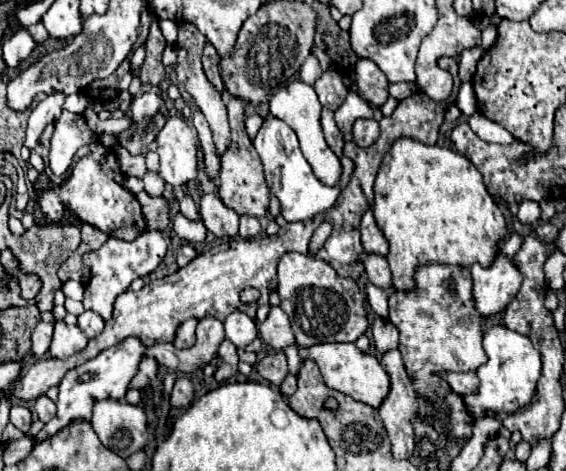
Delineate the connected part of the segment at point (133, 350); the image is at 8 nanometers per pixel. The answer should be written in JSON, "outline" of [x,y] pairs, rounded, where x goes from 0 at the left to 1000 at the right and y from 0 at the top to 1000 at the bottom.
{"outline":[[[224,718],[214,730],[207,730],[207,735],[193,739],[193,743],[182,743],[164,764],[154,764],[150,773],[122,786],[111,798],[108,815],[104,815],[101,879],[62,926],[62,938],[76,938],[76,934],[97,926],[104,913],[111,913],[115,904],[122,904],[133,892],[157,896],[161,892],[161,870],[164,870],[164,862],[168,862],[171,849],[186,849],[186,845],[217,849],[221,845],[221,832],[224,832],[224,815],[239,798],[242,777],[246,777],[246,764],[253,760],[253,743],[256,743],[256,735],[242,718]]]}

